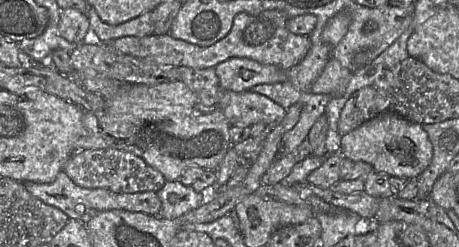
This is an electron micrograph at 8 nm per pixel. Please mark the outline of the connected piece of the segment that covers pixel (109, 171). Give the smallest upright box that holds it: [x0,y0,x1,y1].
[63,148,166,194]

